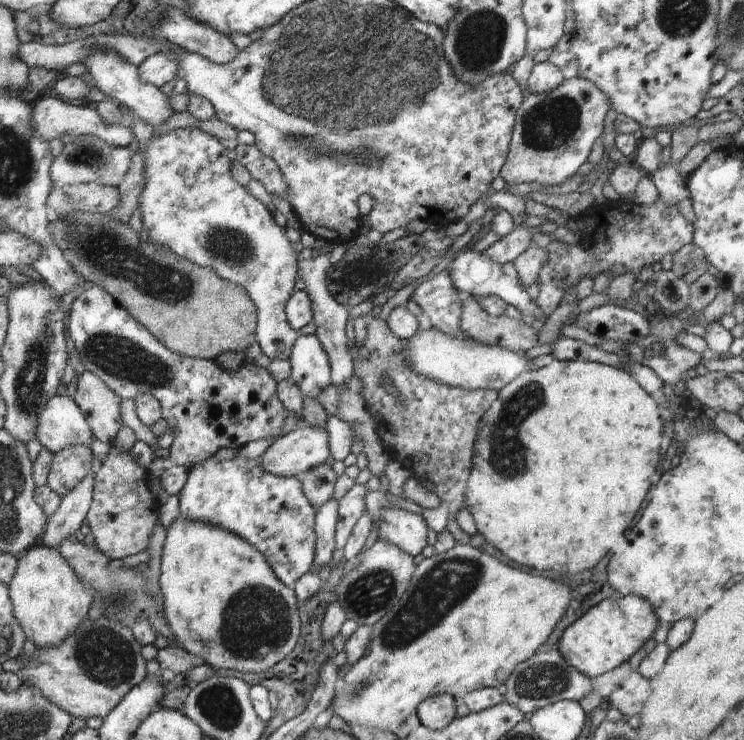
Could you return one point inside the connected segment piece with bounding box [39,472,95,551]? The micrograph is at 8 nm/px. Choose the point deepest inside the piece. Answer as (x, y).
(69, 518)

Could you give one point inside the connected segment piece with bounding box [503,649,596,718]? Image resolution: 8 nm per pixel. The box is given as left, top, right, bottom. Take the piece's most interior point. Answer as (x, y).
(544, 679)

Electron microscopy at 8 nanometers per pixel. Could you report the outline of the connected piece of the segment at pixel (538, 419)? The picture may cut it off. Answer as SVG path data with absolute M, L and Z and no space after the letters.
M587 360L557 361L535 371L524 371L499 390L496 400L482 413L478 423L475 456L465 488L466 508L469 510L477 532L490 544L494 544L502 554L512 558L516 564L524 564L534 570L560 570L564 566L574 566L574 572L592 568L608 552L612 554L623 540L625 532L636 519L644 499L652 485L661 477L661 464L658 462L659 449L664 440L663 422L658 411L658 403L630 373L602 363Z

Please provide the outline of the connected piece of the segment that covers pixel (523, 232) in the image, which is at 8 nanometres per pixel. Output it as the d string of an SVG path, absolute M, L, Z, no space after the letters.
M528 227L513 230L510 234L502 237L501 240L489 246L486 253L494 262L497 263L512 263L513 260L521 255L532 240L532 232Z

